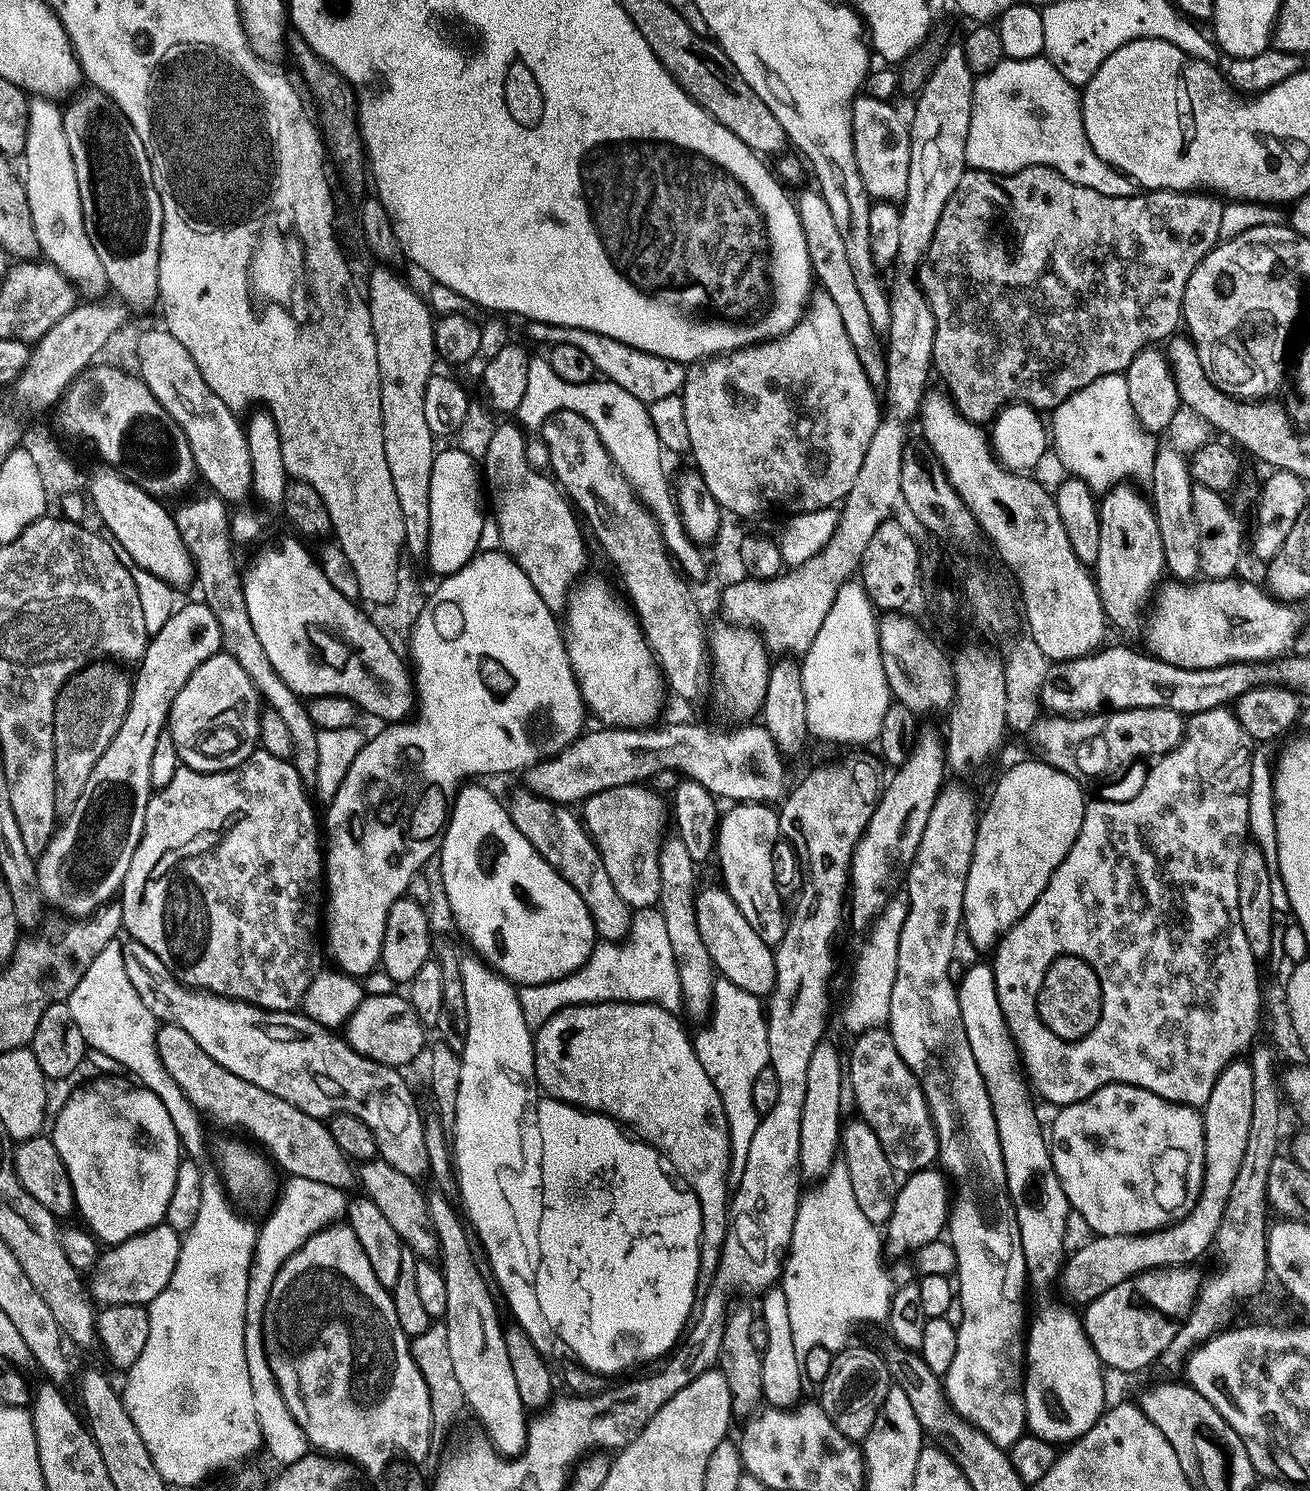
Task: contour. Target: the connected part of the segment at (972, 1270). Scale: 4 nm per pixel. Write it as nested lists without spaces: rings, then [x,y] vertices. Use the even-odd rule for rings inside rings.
[[[949,783],[941,788],[940,797],[934,802],[934,810],[930,810],[930,819],[926,821],[926,830],[922,830],[922,842],[918,842],[918,854],[910,866],[906,877],[906,895],[908,898],[908,913],[906,922],[902,925],[902,938],[898,938],[898,974],[894,974],[894,994],[890,994],[890,1014],[886,1025],[888,1033],[892,1035],[894,1046],[898,1054],[902,1054],[902,1062],[910,1066],[912,1073],[918,1078],[920,1088],[924,1091],[924,1097],[928,1103],[928,1112],[932,1116],[932,1125],[936,1128],[936,1145],[940,1151],[938,1164],[950,1177],[955,1185],[954,1199],[951,1201],[951,1209],[948,1214],[946,1225],[947,1235],[950,1237],[952,1248],[956,1251],[956,1270],[954,1273],[955,1283],[958,1285],[958,1312],[960,1308],[960,1320],[956,1324],[956,1349],[954,1350],[954,1362],[950,1362],[950,1370],[943,1373],[942,1383],[944,1397],[948,1400],[948,1406],[958,1413],[964,1420],[968,1420],[973,1426],[990,1437],[999,1448],[1008,1450],[1012,1444],[1018,1442],[1025,1435],[1026,1425],[1024,1422],[1024,1370],[1026,1367],[1026,1316],[1024,1320],[1024,1283],[1030,1280],[1030,1261],[1022,1254],[1022,1234],[1018,1230],[1018,1218],[1012,1205],[1012,1199],[1008,1193],[1006,1182],[1006,1166],[1002,1158],[1002,1146],[998,1138],[998,1126],[994,1118],[994,1110],[990,1102],[990,1094],[984,1085],[982,1074],[978,1070],[978,1062],[974,1058],[974,1050],[970,1050],[970,1038],[966,1038],[966,1026],[962,1026],[962,1010],[958,1006],[958,984],[948,971],[952,968],[952,955],[956,952],[956,939],[962,936],[962,921],[964,919],[964,891],[966,890],[966,874],[970,870],[970,862],[974,854],[974,842],[976,841],[976,826],[978,823],[978,804],[976,800],[960,784]]]

